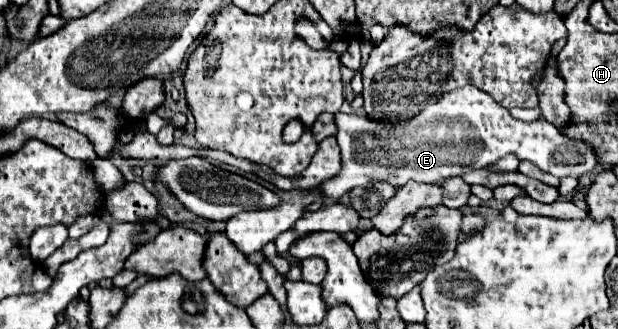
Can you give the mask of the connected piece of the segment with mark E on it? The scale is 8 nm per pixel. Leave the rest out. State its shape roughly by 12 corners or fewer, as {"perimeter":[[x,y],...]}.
{"perimeter":[[480,88],[386,124],[334,114],[342,170],[318,186],[438,184],[514,152],[558,178],[598,166]]}

